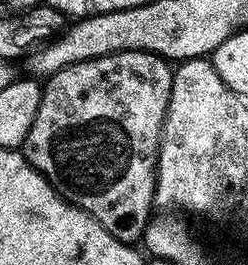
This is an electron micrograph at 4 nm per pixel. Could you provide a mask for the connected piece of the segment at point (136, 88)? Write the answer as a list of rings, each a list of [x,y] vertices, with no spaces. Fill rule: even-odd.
[[[122,51],[121,53],[102,55],[98,59],[74,63],[70,67],[52,74],[43,82],[44,94],[40,100],[38,115],[34,117],[34,127],[30,127],[30,135],[24,140],[22,146],[22,152],[28,158],[29,163],[57,189],[62,197],[67,199],[71,205],[76,205],[82,211],[90,214],[98,224],[106,227],[106,231],[110,231],[110,235],[114,235],[114,239],[119,241],[139,242],[154,217],[156,160],[160,154],[160,139],[164,135],[164,120],[168,114],[173,72],[173,66],[165,58],[142,51]]]

